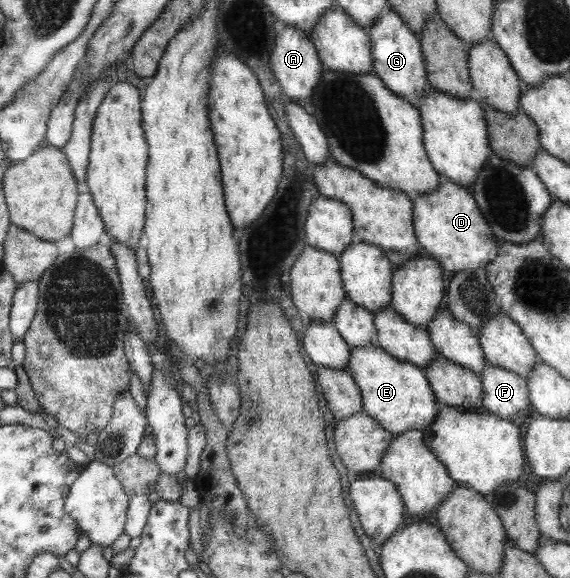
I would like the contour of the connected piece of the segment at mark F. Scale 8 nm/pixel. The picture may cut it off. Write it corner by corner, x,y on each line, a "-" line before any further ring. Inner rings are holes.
488,364
479,376
482,386
482,406
495,416
515,418
515,414
525,414
530,400
527,400
527,381
509,369

